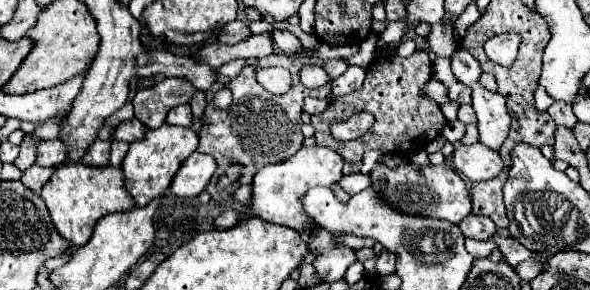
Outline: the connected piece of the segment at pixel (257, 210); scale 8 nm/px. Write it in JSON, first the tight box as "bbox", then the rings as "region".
{"bbox":[242,146,342,236],"region":[[[312,146],[300,148],[292,158],[264,166],[252,180],[252,198],[246,204],[246,214],[242,218],[260,216],[262,220],[276,222],[300,232],[300,236],[310,236],[318,224],[304,212],[302,196],[314,186],[332,186],[342,178],[342,156],[332,148]]]}

